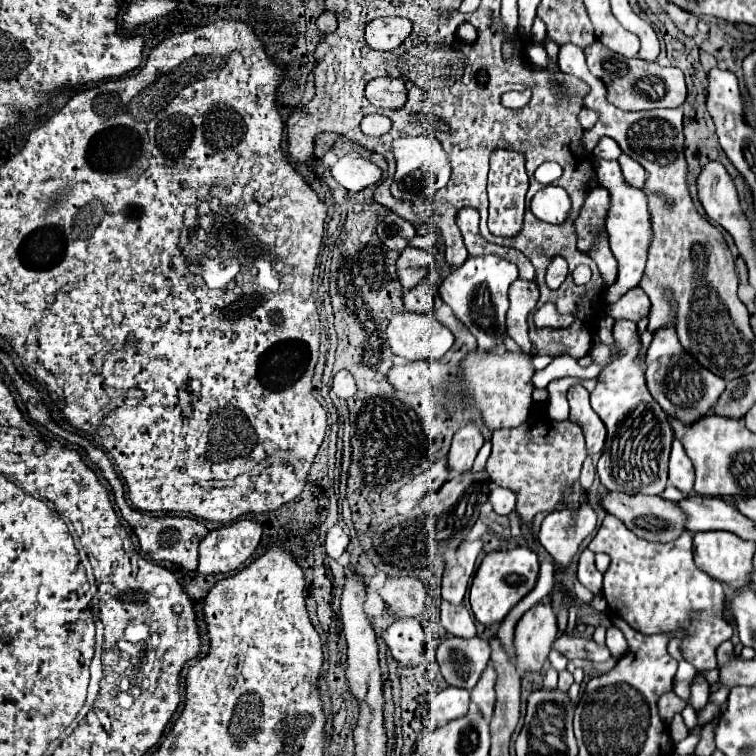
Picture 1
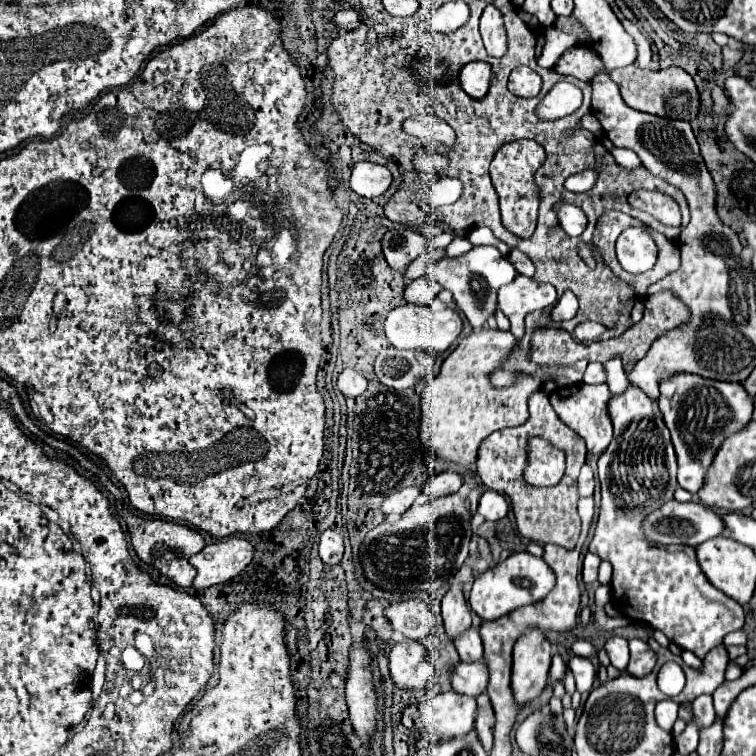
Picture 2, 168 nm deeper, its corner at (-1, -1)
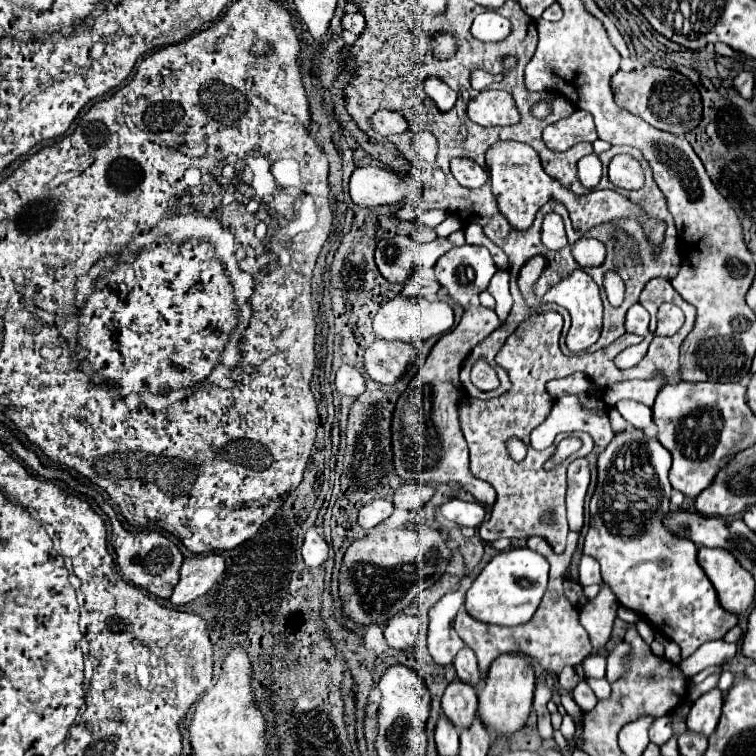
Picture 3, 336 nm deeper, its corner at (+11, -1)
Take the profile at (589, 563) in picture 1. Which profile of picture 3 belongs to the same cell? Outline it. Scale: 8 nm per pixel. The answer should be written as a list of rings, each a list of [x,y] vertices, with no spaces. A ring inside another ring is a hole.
[[[582,556],[582,562],[580,562],[580,584],[582,586],[590,586],[590,584],[600,584],[602,578],[600,578],[600,564],[590,558],[590,556]]]

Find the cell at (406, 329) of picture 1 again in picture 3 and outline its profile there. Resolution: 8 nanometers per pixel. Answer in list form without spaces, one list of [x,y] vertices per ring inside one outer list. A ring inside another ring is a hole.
[[[396,296],[386,302],[374,316],[374,332],[378,338],[384,340],[428,340],[430,336],[442,336],[454,324],[454,312],[450,304],[440,300],[426,300],[426,298],[410,298],[410,296]]]

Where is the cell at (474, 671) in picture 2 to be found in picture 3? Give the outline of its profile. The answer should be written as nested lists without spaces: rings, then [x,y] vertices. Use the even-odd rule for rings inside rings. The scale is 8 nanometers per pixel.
[[[456,680],[446,688],[442,696],[442,710],[458,730],[466,730],[472,724],[476,718],[476,708],[478,698],[472,686],[464,686],[464,682]]]

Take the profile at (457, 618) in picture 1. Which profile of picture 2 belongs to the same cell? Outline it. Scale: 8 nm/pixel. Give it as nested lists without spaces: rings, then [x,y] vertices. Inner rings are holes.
[[[468,628],[468,630],[460,632],[458,638],[454,638],[454,646],[464,662],[474,662],[474,660],[482,658],[484,648],[482,648],[482,640],[480,640],[480,634],[476,628]]]

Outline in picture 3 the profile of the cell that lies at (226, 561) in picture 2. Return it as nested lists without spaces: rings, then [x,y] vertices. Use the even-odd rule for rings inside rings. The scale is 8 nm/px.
[[[218,554],[192,556],[182,562],[180,580],[170,596],[172,606],[184,606],[206,594],[218,576],[224,572],[224,558]]]

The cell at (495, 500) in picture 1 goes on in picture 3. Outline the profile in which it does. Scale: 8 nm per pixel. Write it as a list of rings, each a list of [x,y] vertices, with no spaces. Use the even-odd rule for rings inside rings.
[[[448,500],[446,504],[442,504],[438,510],[436,510],[436,516],[442,516],[444,520],[450,520],[458,526],[480,526],[486,518],[486,510],[484,506],[480,506],[478,502],[466,502],[466,500]]]

